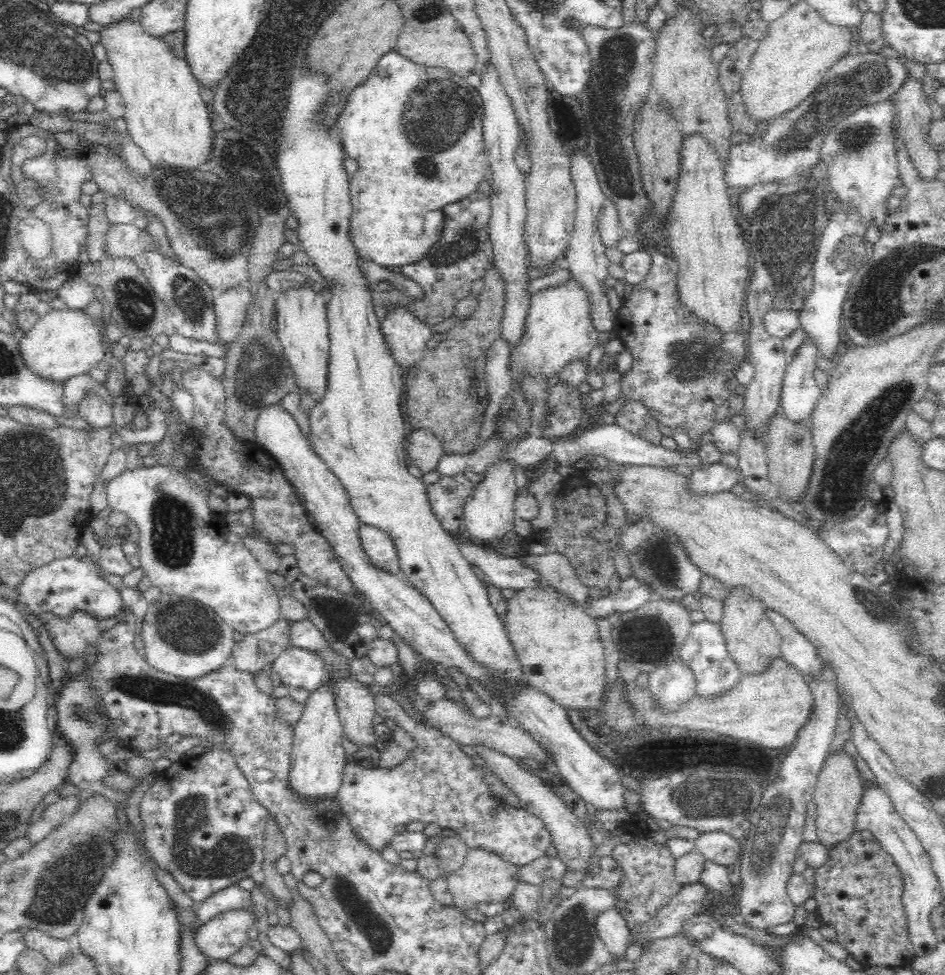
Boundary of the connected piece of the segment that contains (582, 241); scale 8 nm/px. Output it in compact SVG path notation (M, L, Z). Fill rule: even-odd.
M576 153L571 157L572 178L576 185L578 212L574 220L573 233L568 245L564 263L567 269L571 271L571 279L582 287L588 303L588 315L590 323L596 329L596 332L612 332L615 328L615 320L618 314L610 309L606 289L610 286L609 276L610 259L606 255L607 248L602 245L600 235L598 234L597 221L602 206L607 198L600 190L600 183L594 175L594 169L590 165L589 157L586 153Z

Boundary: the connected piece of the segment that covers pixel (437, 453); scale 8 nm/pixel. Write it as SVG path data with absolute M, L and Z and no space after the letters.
M414 429L405 439L407 462L429 473L437 470L445 450L436 435L428 429Z

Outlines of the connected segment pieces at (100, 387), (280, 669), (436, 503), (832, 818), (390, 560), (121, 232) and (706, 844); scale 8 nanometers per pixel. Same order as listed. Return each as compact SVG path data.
M81 374L67 380L62 388L62 415L64 418L75 418L79 412L80 405L86 397L98 399L112 408L116 397L112 396L103 382L98 382L92 376Z
M292 644L273 660L271 670L280 677L283 684L294 689L305 689L310 695L325 685L322 661L314 653L308 653L306 649L296 648Z
M462 473L444 475L438 482L427 485L427 494L434 514L448 531L463 529L463 508L467 496L472 494L473 482Z
M847 748L837 753L836 755L828 756L828 759L821 768L821 773L817 778L813 801L815 802L816 817L815 824L817 825L818 841L826 848L831 849L842 842L846 842L852 838L852 834L857 828L857 812L860 808L862 797L865 789L865 782L859 774L855 766L855 761L850 754L846 753Z
M364 523L358 524L356 533L362 551L375 568L392 575L400 574L394 544L386 533Z
M110 223L106 230L103 252L106 257L132 259L142 248L150 246L150 235L139 223Z
M722 832L701 834L700 838L695 841L695 850L703 858L725 867L734 866L738 863L741 846L732 836Z

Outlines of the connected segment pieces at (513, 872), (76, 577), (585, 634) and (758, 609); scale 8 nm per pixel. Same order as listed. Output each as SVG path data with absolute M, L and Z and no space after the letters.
M470 849L463 865L447 878L448 891L452 895L452 906L460 913L476 910L481 904L500 903L515 891L518 884L518 867L508 864L498 856L482 849Z
M74 555L66 559L57 559L46 567L33 570L16 586L16 598L10 600L23 617L34 616L48 630L48 616L54 616L61 622L70 622L74 614L90 616L97 622L115 618L123 608L122 595L117 589L103 580L102 570L87 558L78 559Z
M519 592L517 599L512 599L509 606L510 614L504 622L530 688L548 696L555 704L566 710L590 712L591 708L597 712L600 706L605 707L606 661L597 624L577 610L574 605L545 592Z
M732 591L732 596L726 600L726 604L723 604L724 618L719 628L726 645L726 654L734 661L741 674L748 677L766 674L771 664L779 658L781 651L780 636L765 618L763 610L762 605L745 596L743 592Z

